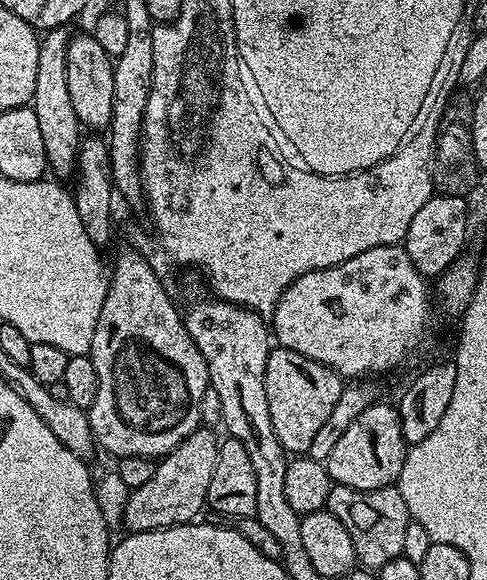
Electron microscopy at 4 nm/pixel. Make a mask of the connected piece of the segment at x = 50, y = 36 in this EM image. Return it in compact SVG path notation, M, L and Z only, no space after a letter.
M68 27L50 28L40 37L39 70L35 74L35 94L31 101L35 118L39 118L39 130L43 134L48 171L57 178L74 175L77 151L83 139L83 126L77 121L75 106L71 106L71 93L67 91L67 46L71 39L69 31Z

